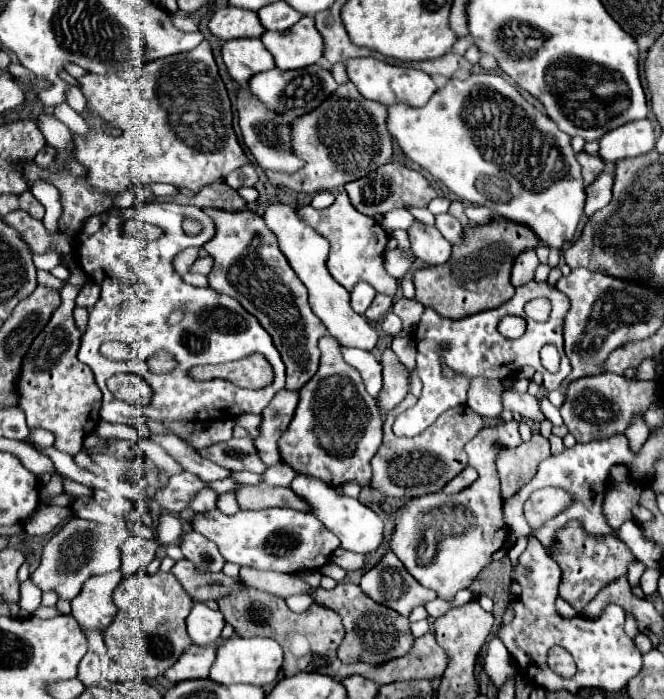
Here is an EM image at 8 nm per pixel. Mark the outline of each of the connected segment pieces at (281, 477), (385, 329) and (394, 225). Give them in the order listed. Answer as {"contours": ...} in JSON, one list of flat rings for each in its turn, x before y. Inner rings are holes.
{"contours":[[[278,462,274,466,270,466,266,472,264,472,264,480,266,484,272,484,272,486,290,486,290,482,294,480,294,470,290,470,288,466,284,466,284,462]],[[388,312,388,316,380,322,380,330,382,330,384,336,394,338,394,336,398,336,398,334,404,332,404,330,402,330,402,320,400,320,398,316,394,316,392,312]],[[392,210,392,212,384,214,382,226,386,228,388,234,392,234,394,230,408,230,414,222,416,222,416,218,408,210]]]}

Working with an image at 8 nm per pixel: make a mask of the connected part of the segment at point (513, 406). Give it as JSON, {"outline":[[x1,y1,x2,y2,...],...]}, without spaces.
{"outline":[[504,390,502,392,502,404,504,404,504,410,518,412,520,416,530,418,534,422,540,422,544,418,544,414,540,410,540,400,536,396,520,394,520,392,512,392,512,390]]}

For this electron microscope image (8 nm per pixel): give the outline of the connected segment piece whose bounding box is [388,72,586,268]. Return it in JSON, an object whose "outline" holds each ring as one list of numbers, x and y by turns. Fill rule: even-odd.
{"outline":[[472,72,462,80,452,76,448,84,436,90,430,102,422,108,392,104,388,108,388,130,408,158,428,170,434,178,442,180,460,200,488,206,502,218,528,226,550,248,548,266,558,266,562,246,572,240,584,212,586,192,582,168,576,162,576,154,570,144,572,138,544,112,534,108,504,76,494,72]]}

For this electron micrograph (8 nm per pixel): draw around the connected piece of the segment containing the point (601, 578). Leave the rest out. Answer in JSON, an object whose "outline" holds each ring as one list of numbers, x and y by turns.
{"outline":[[570,522,564,530,558,532,558,552,554,554,554,560,562,568,562,584,560,584,560,596,570,602,578,612,610,582,618,580,628,572,630,562,636,562,634,554,626,544,622,544,614,536,604,538,590,538,586,532,582,532,578,522]]}

